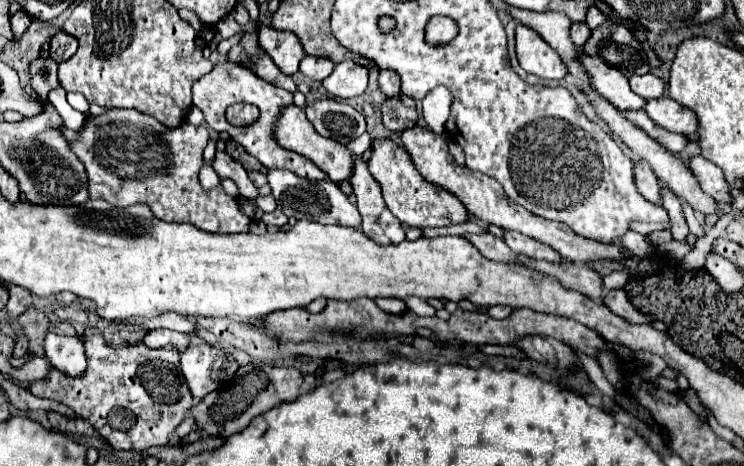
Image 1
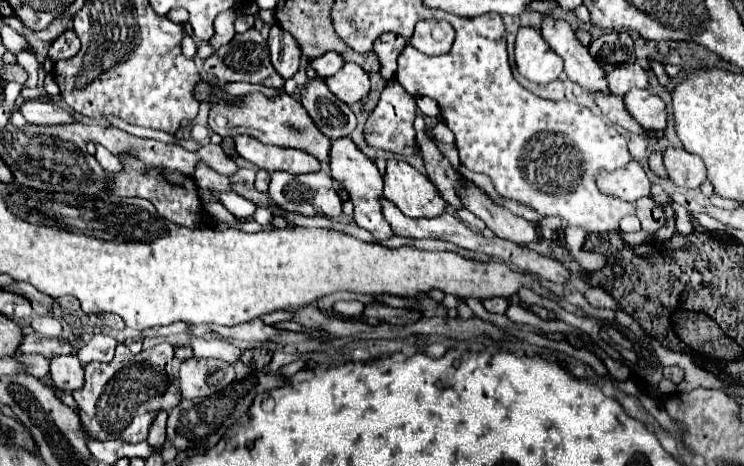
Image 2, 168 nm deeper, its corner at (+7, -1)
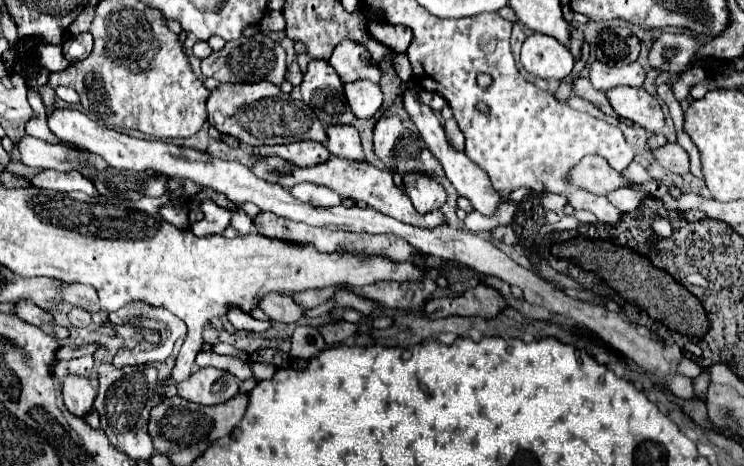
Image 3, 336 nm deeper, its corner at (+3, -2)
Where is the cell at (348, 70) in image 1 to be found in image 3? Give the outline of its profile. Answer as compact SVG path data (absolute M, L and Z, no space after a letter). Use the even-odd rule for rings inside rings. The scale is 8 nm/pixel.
M357 80L345 84L345 96L349 100L355 118L371 118L383 104L383 94L379 84L373 84L369 80Z

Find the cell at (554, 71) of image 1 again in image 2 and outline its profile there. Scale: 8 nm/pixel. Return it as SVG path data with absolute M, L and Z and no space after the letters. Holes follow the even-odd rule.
M521 27L515 41L515 65L533 83L551 83L563 73L563 61L549 49L537 29Z

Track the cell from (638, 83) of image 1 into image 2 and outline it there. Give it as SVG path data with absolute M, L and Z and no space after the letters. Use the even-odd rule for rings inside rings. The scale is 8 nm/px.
M627 65L627 67L617 67L615 71L607 73L609 89L613 95L625 95L629 89L647 89L649 87L649 77L643 67Z

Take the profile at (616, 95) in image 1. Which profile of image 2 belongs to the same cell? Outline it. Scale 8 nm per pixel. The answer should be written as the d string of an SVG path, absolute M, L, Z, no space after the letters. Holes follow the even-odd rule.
M547 17L541 35L549 47L565 61L565 73L573 83L589 93L611 93L605 69L589 55L589 49L579 43L573 29L565 21L553 21Z

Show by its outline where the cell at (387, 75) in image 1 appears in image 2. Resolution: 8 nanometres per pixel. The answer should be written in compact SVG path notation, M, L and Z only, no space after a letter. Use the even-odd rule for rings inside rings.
M385 33L381 35L377 41L375 41L375 53L379 57L379 63L381 63L381 77L385 81L391 81L395 77L395 71L397 71L397 57L401 53L401 49L405 49L407 45L407 39L403 37L397 37L393 33Z

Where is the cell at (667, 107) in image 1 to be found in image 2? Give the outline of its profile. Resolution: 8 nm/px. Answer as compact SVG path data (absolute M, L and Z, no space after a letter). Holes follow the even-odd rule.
M631 89L623 99L627 111L643 129L647 131L667 129L667 109L659 95L653 95L647 89Z

